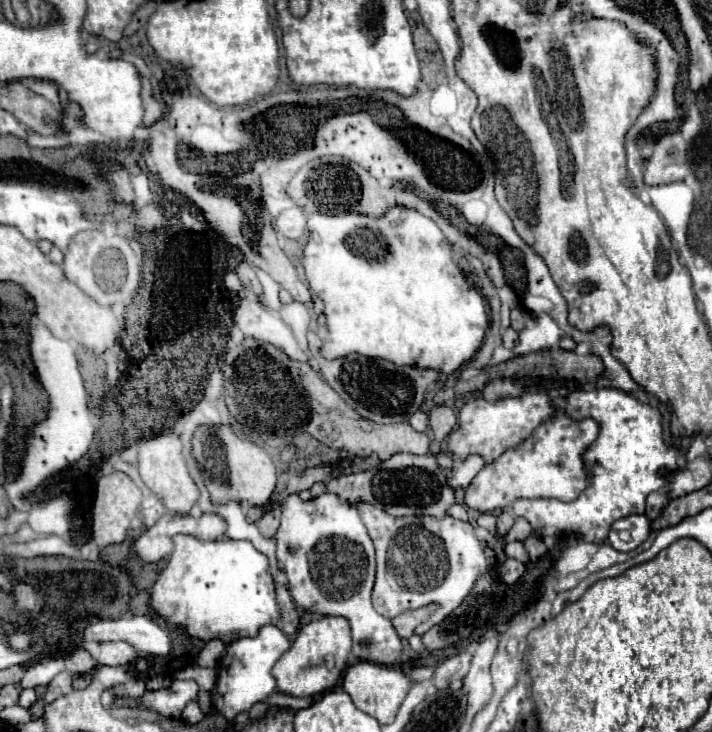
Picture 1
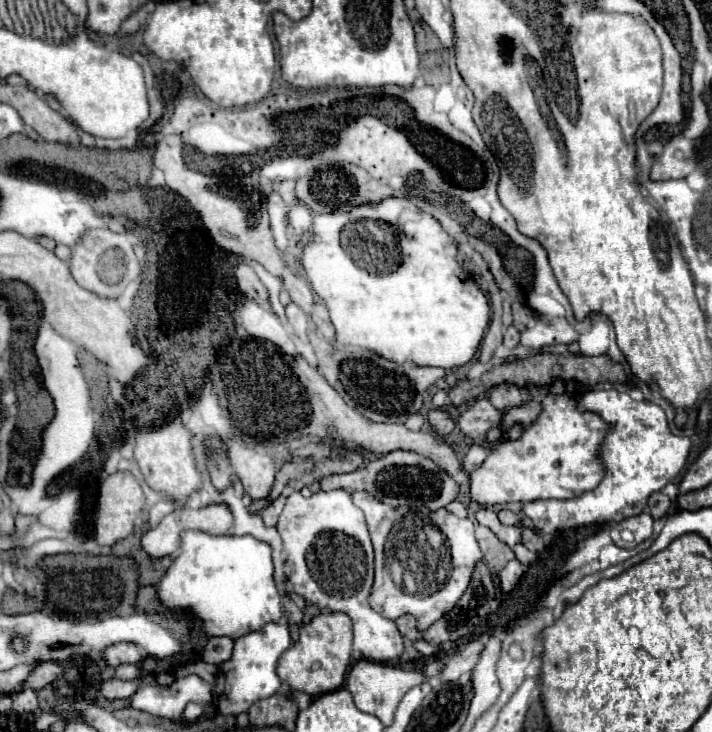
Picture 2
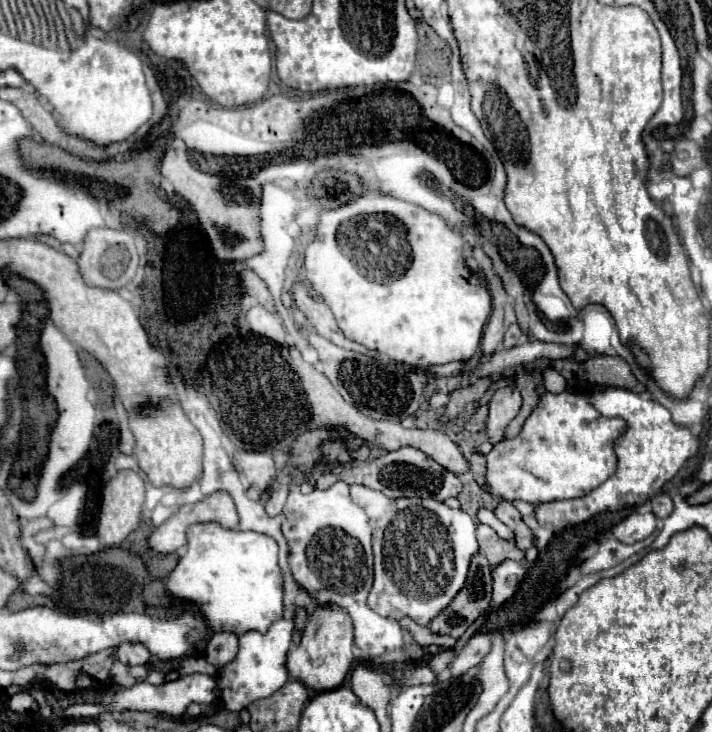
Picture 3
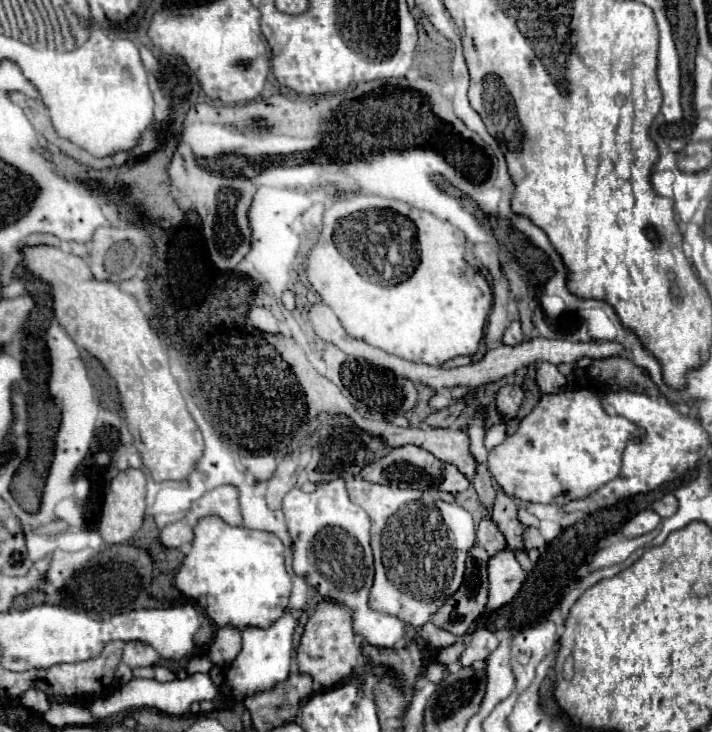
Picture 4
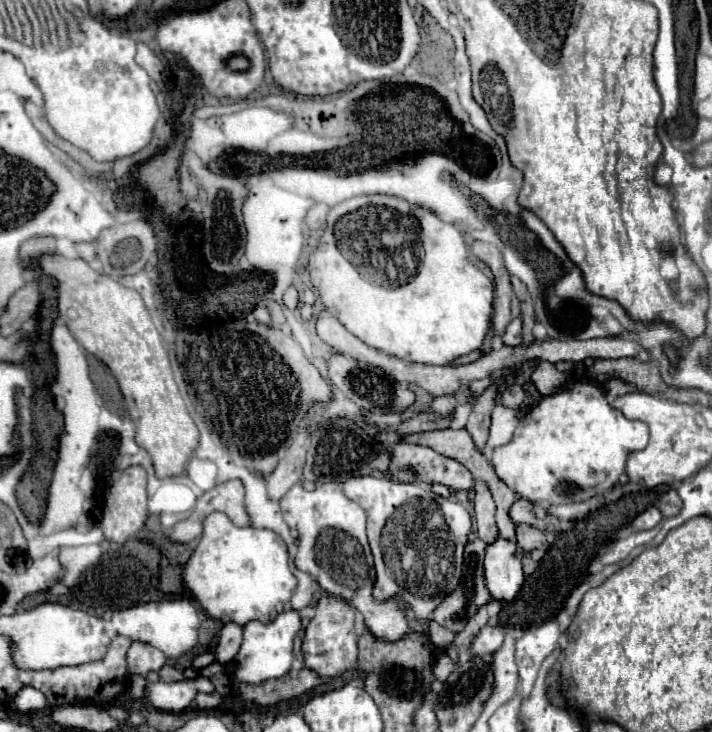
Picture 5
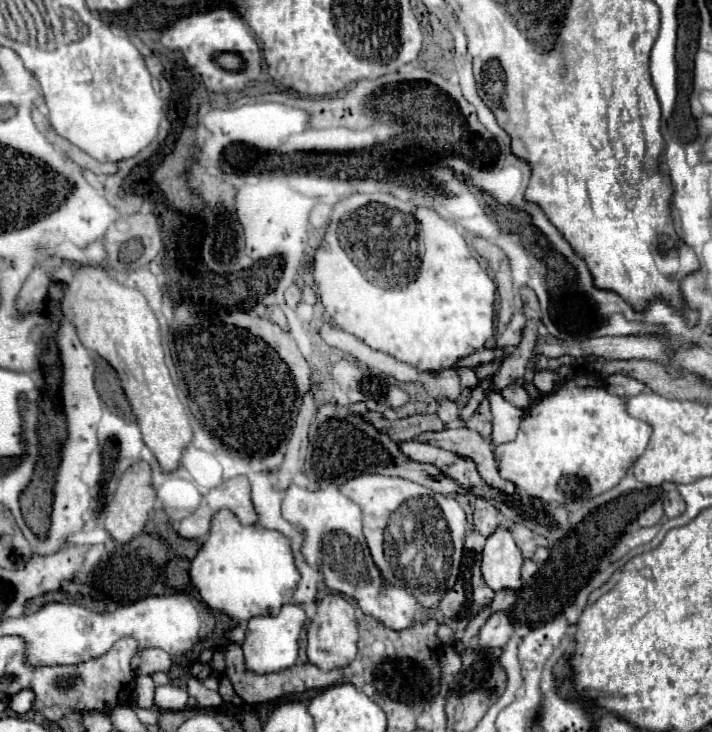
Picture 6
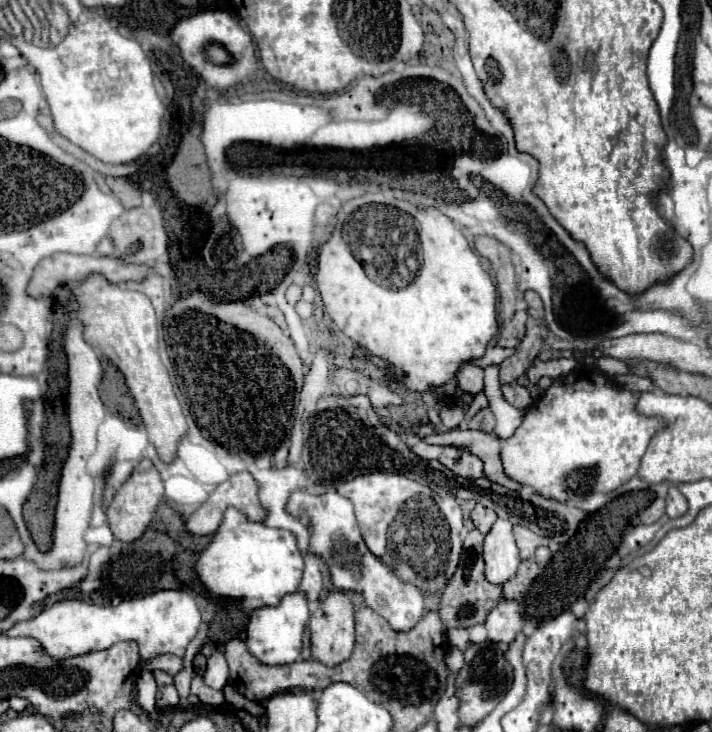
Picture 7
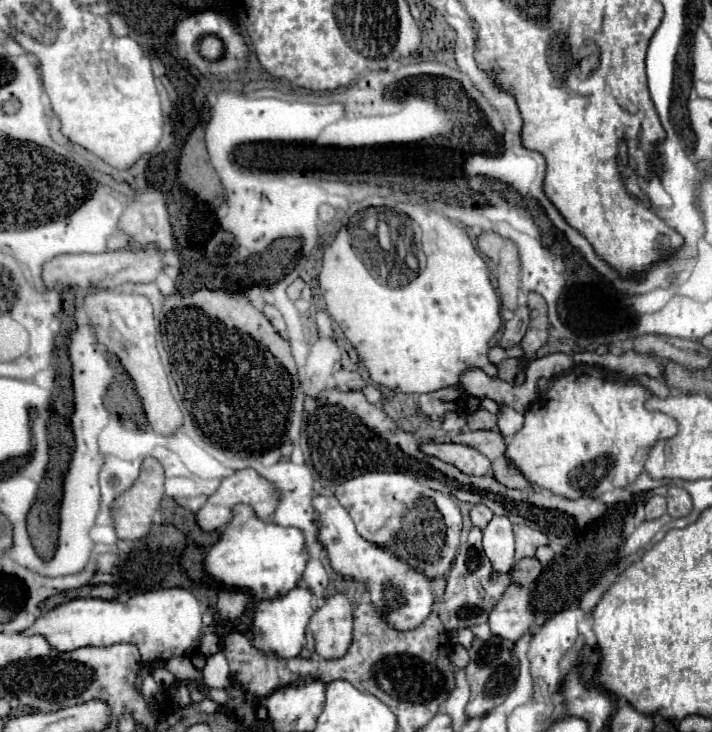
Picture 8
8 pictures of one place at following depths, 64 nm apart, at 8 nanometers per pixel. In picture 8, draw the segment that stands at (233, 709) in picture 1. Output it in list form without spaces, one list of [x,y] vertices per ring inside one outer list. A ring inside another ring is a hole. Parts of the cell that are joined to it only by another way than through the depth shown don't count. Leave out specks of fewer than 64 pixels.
[[[296,586],[284,596],[262,600],[254,612],[254,646],[264,654],[276,654],[280,658],[298,656],[302,646],[306,644],[308,620],[314,614],[312,598],[314,596],[308,588]]]

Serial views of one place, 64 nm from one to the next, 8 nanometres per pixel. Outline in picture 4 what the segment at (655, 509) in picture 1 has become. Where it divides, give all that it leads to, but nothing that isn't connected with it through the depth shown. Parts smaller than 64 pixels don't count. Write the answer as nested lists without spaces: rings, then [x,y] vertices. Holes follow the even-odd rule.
[[[664,494],[660,500],[656,500],[656,502],[652,504],[652,508],[654,508],[662,518],[668,518],[668,516],[672,516],[672,514],[676,512],[678,500],[676,500],[674,494]]]

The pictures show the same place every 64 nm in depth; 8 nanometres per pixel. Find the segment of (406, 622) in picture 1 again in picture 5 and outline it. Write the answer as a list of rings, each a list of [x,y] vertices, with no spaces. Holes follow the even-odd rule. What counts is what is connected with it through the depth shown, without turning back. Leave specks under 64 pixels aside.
[[[434,620],[430,622],[430,640],[432,640],[432,644],[434,646],[438,646],[438,648],[446,648],[446,646],[450,646],[452,644],[452,640],[454,640],[454,632],[450,632],[448,628],[444,628],[444,626],[440,626],[440,624],[436,624]]]

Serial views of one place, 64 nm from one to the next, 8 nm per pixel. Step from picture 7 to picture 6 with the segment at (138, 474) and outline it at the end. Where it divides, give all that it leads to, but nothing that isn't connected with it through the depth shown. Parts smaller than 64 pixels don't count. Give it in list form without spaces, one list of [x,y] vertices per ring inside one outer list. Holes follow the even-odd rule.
[[[136,462],[124,472],[116,488],[116,494],[104,512],[104,518],[102,518],[104,528],[110,532],[110,536],[116,542],[122,542],[122,544],[130,542],[134,536],[138,536],[144,530],[148,522],[148,514],[154,508],[154,500],[156,500],[156,488],[152,486],[152,470],[148,462]]]

